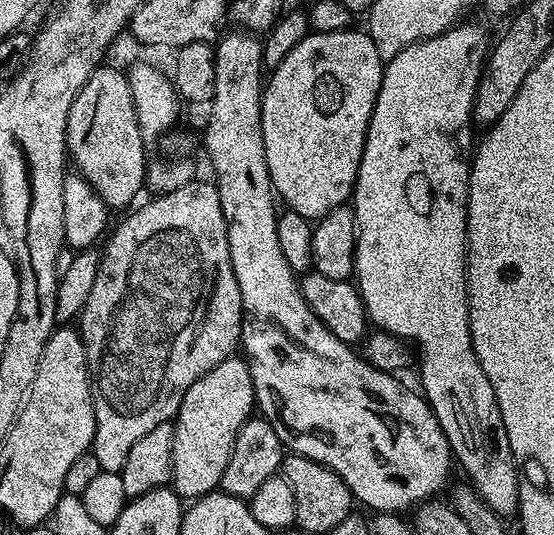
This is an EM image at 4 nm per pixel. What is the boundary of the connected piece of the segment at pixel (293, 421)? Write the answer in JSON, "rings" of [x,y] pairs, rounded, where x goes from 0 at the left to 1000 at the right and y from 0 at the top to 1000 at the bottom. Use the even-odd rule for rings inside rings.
{"rings":[[[412,58],[388,79],[386,90],[390,93],[390,116],[386,118],[390,161],[379,202],[374,206],[377,211],[375,236],[368,241],[368,279],[375,284],[377,297],[383,299],[383,316],[390,321],[386,344],[401,372],[401,394],[412,407],[415,492],[422,499],[422,521],[430,521],[430,544],[437,551],[437,574],[440,576],[440,606],[433,609],[437,665],[451,686],[451,708],[458,716],[458,731],[462,733],[462,757],[477,785],[487,791],[487,798],[495,798],[505,830],[513,834],[514,841],[525,843],[538,854],[567,858],[587,869],[590,877],[601,877],[621,897],[625,910],[648,942],[652,936],[661,950],[671,951],[670,955],[679,959],[735,961],[745,948],[785,931],[787,920],[807,903],[809,890],[814,888],[816,877],[819,879],[819,856],[809,815],[798,806],[783,768],[756,733],[742,735],[740,729],[727,727],[722,721],[720,710],[724,707],[720,703],[693,697],[688,690],[679,690],[664,675],[659,675],[637,647],[626,645],[623,637],[605,630],[585,609],[581,596],[574,596],[574,589],[567,589],[567,581],[560,581],[560,574],[542,542],[538,514],[523,499],[523,492],[516,492],[516,477],[509,477],[509,462],[502,456],[502,424],[498,422],[502,389],[498,391],[500,378],[495,374],[491,336],[480,305],[480,275],[473,260],[473,222],[469,221],[473,187],[473,144],[469,151],[469,136],[473,138],[477,118],[477,88],[471,71],[453,58]]]}

